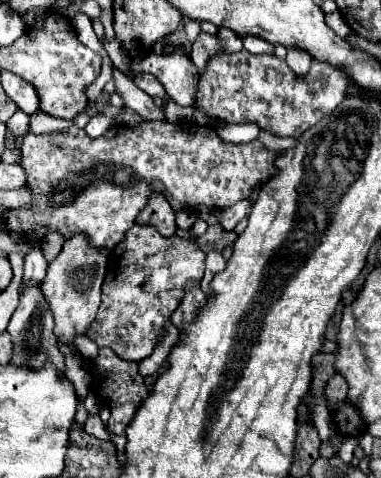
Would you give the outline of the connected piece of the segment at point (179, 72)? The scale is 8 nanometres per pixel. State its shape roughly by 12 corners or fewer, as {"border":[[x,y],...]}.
{"border":[[147,53],[129,75],[151,73],[183,107],[195,107],[199,71],[183,53]]}

